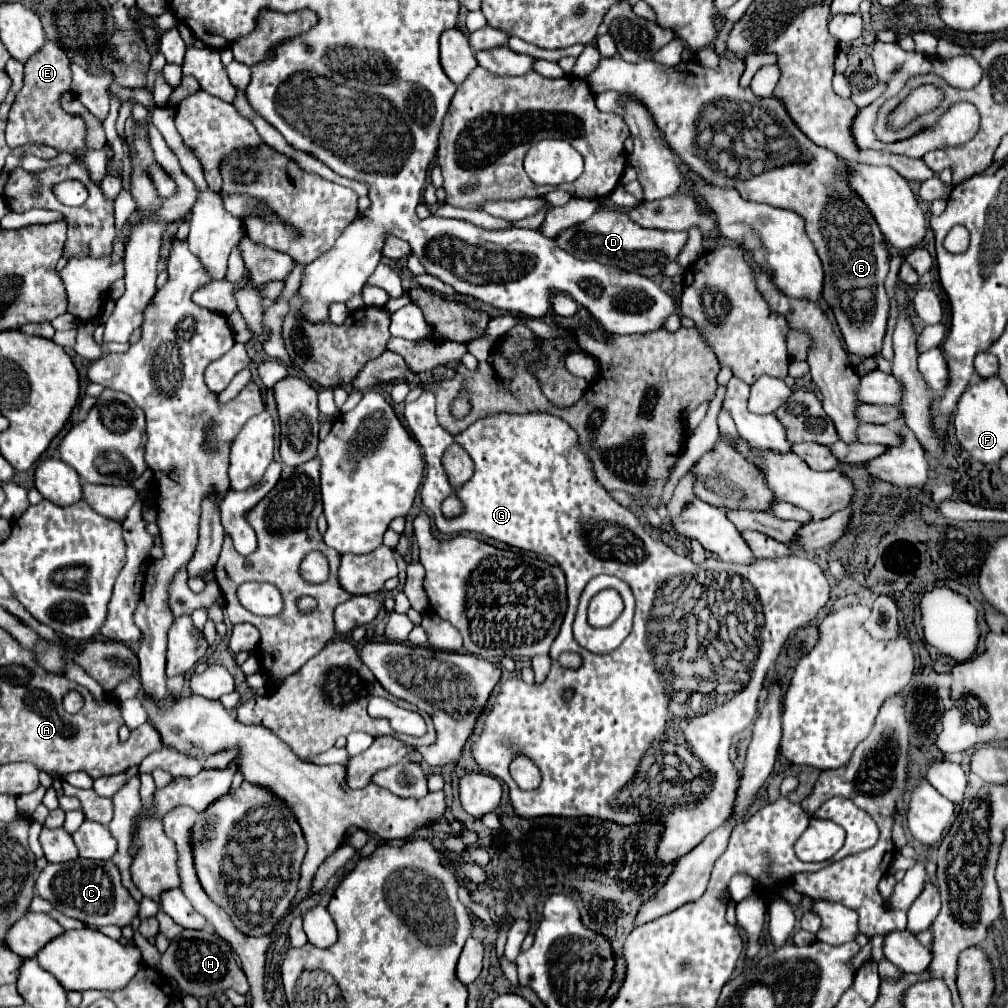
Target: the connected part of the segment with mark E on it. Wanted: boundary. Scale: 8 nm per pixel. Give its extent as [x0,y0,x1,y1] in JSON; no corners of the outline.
[6,41,88,157]

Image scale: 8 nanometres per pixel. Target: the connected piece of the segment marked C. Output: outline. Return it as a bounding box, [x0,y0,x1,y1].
[36,861,138,927]

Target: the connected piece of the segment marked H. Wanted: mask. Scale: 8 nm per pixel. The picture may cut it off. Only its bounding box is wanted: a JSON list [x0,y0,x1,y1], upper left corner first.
[160,929,250,997]

